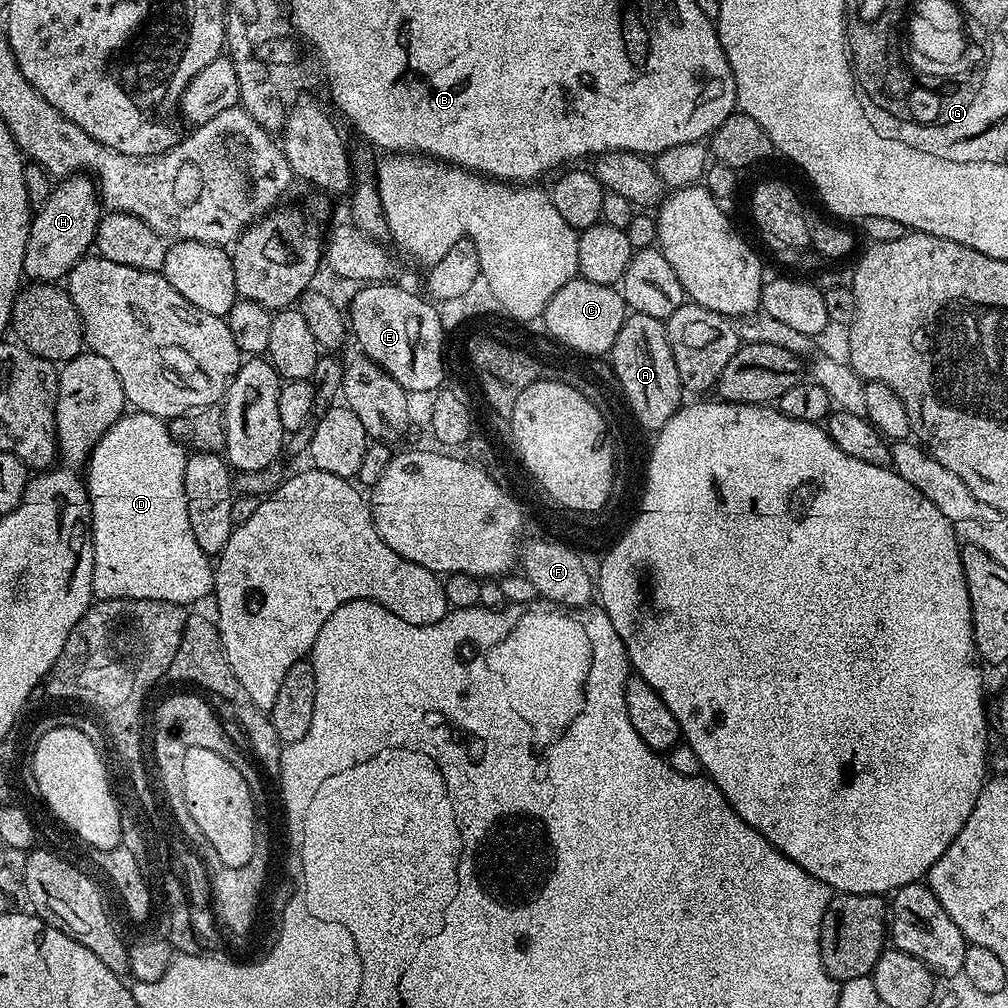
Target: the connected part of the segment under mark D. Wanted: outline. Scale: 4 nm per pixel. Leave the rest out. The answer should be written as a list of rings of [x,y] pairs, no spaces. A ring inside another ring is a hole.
[[[129,411],[120,417],[106,434],[94,446],[86,461],[86,487],[88,501],[92,507],[92,549],[94,550],[94,574],[92,575],[92,594],[97,601],[106,599],[160,599],[162,602],[170,602],[191,606],[195,600],[203,596],[211,597],[214,592],[214,564],[207,554],[198,546],[194,538],[194,530],[190,530],[190,514],[186,514],[186,490],[184,489],[184,471],[188,456],[186,449],[172,437],[167,423],[163,419],[151,416],[140,411]]]

